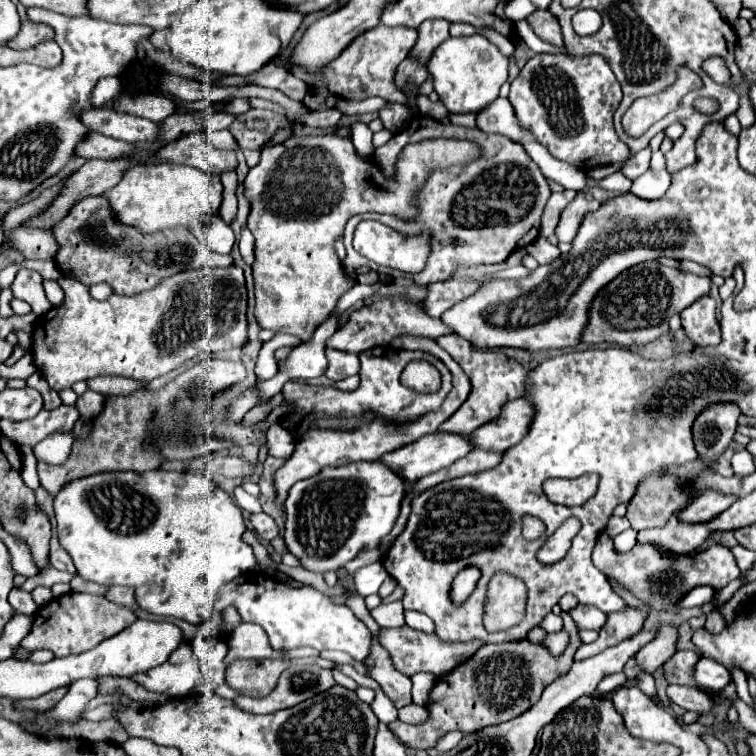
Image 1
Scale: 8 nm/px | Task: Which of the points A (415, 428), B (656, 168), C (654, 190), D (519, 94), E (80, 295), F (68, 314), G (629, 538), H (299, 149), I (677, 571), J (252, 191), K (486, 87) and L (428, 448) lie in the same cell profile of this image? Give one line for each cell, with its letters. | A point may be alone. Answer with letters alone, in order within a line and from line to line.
A
B C
D
E F
G
H J
I
K
L

